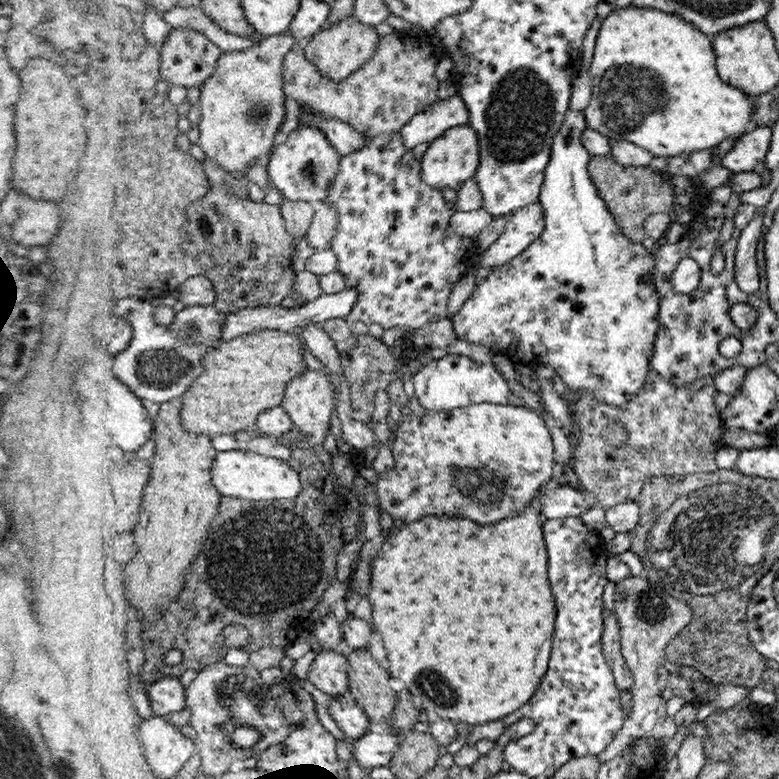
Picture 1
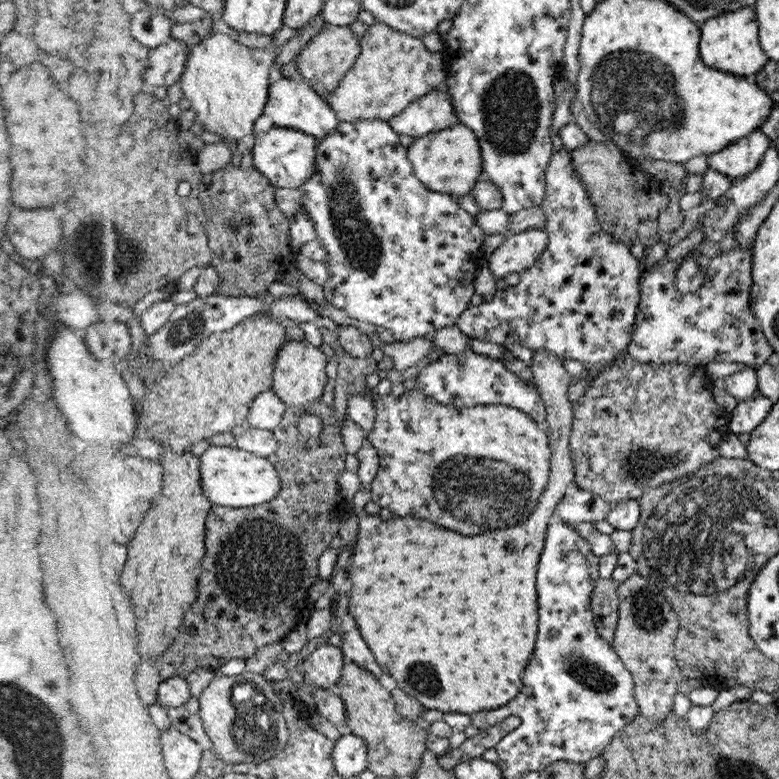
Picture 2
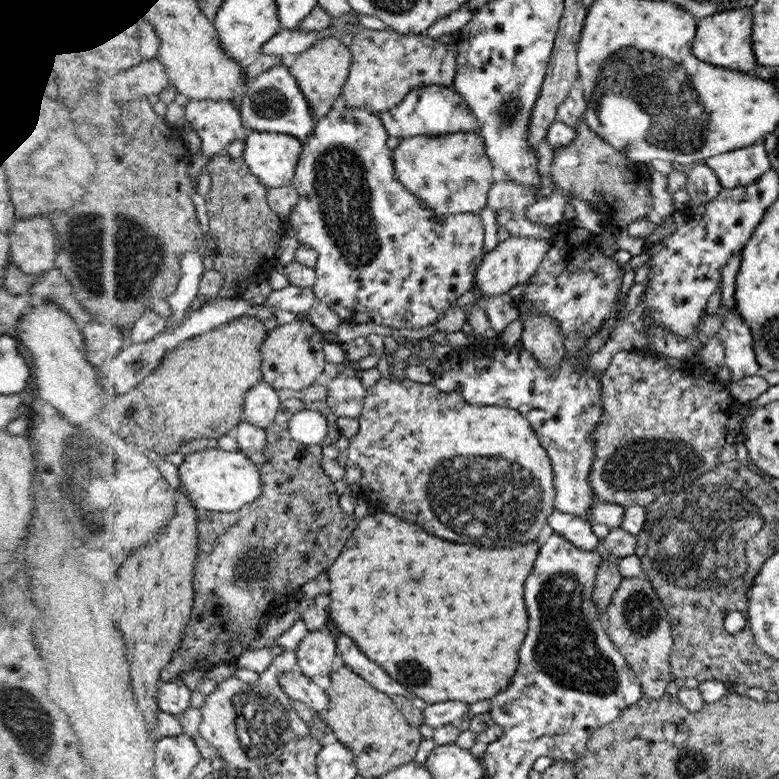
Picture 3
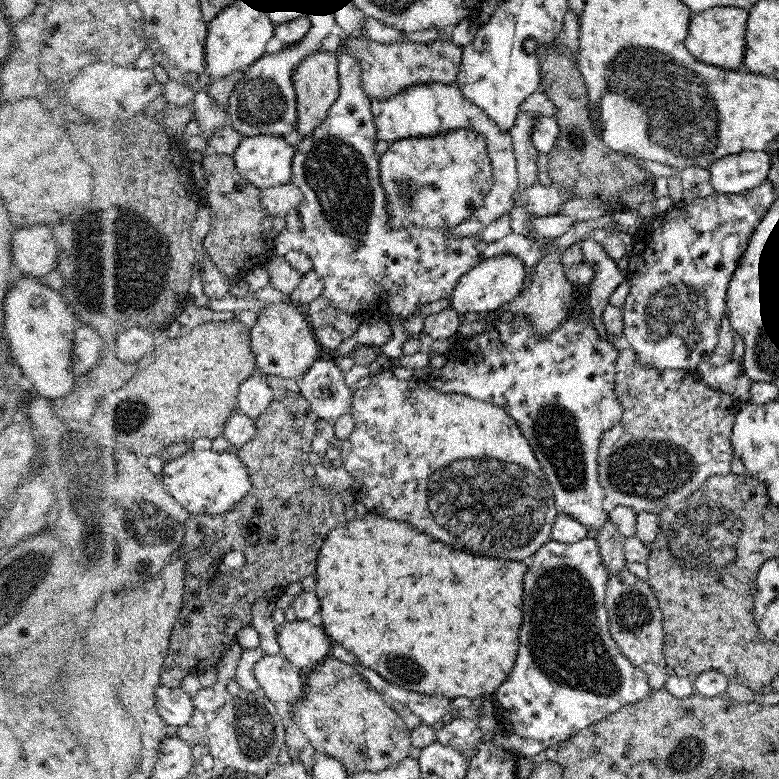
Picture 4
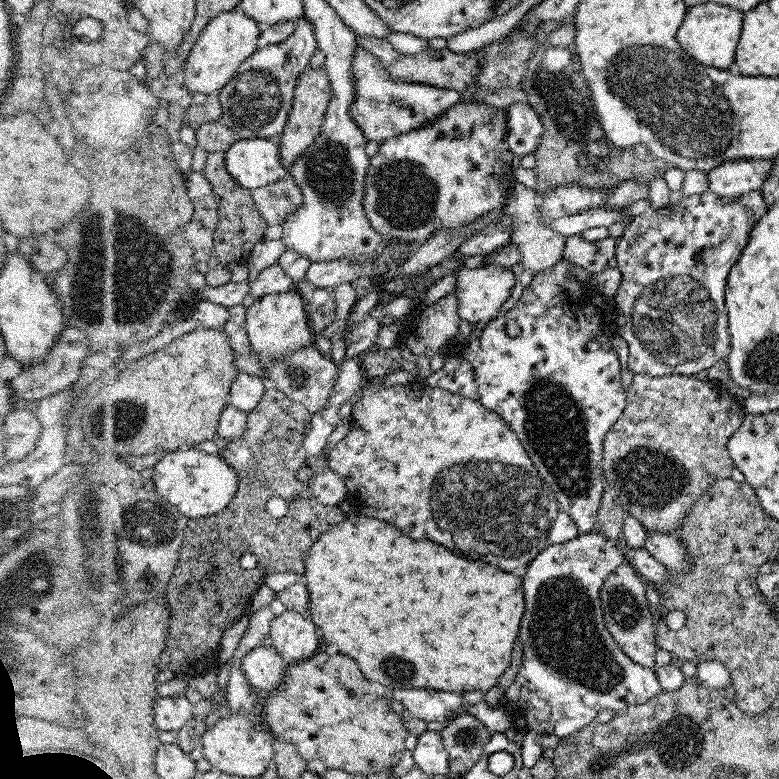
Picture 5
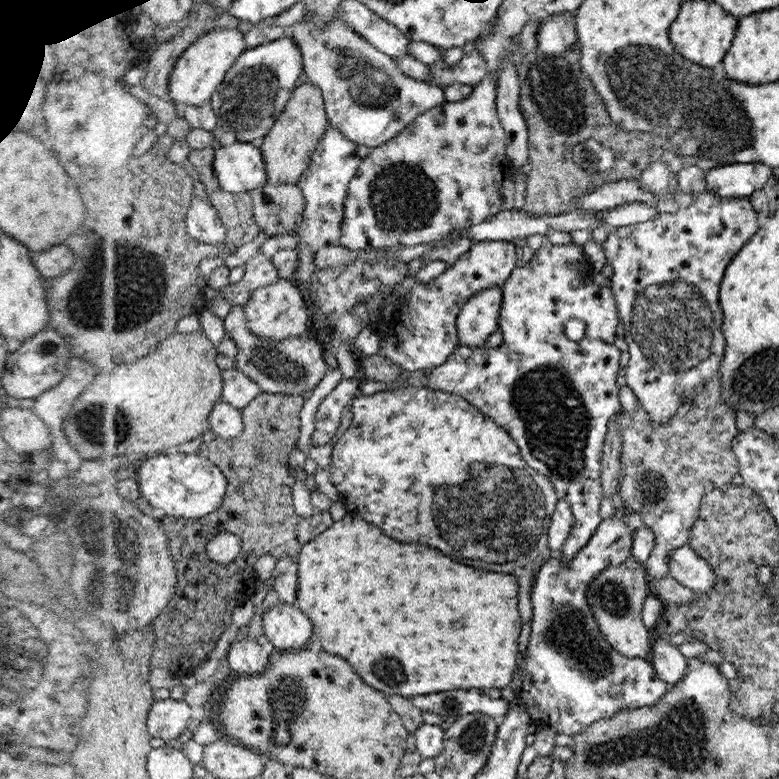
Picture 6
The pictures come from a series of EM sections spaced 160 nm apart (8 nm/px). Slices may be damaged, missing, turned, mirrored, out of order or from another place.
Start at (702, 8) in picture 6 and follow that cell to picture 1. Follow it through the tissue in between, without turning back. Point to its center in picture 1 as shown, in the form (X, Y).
(749, 58)

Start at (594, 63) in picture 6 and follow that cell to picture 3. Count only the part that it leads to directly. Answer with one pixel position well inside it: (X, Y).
(693, 107)

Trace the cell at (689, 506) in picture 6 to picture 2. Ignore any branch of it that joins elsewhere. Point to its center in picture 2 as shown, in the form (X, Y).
(638, 427)

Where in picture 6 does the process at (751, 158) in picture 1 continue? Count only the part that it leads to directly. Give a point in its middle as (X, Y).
(733, 181)

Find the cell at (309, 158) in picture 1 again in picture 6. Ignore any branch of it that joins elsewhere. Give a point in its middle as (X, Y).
(242, 168)

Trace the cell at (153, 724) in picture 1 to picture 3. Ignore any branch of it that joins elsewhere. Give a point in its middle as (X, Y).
(177, 756)

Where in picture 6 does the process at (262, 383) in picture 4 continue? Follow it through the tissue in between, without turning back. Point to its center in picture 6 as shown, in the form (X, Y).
(242, 390)

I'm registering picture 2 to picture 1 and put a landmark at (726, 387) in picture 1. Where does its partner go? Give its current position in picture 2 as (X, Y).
(721, 383)

